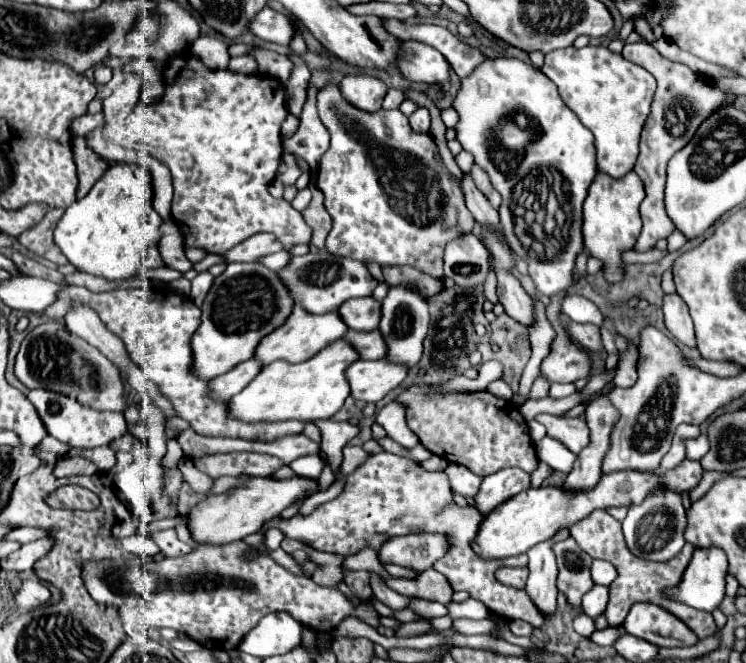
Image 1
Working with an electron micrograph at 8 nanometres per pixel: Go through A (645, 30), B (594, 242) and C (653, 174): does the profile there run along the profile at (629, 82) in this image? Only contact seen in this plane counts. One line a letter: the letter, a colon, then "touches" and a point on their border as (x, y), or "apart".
A: apart
B: touches (614, 177)
C: touches (650, 105)

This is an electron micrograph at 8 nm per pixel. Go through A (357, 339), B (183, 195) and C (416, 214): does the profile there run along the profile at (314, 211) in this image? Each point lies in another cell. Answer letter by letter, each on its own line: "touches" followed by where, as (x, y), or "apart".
A: apart
B: touches (308, 226)
C: touches (326, 212)

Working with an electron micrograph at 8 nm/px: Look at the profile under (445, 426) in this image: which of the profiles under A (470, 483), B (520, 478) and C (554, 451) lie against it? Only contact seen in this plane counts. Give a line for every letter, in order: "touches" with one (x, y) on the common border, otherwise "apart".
A: touches (466, 468)
B: touches (507, 468)
C: touches (537, 452)

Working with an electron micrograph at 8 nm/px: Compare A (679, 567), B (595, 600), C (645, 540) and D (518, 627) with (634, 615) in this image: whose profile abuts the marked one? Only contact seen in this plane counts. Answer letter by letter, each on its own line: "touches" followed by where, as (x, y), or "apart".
A: touches (667, 611)
B: apart
C: apart
D: apart

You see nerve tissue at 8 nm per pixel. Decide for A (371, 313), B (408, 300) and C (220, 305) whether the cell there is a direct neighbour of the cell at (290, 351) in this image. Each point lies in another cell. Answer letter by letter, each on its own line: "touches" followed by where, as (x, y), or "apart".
A: touches (342, 319)
B: apart
C: touches (272, 331)

